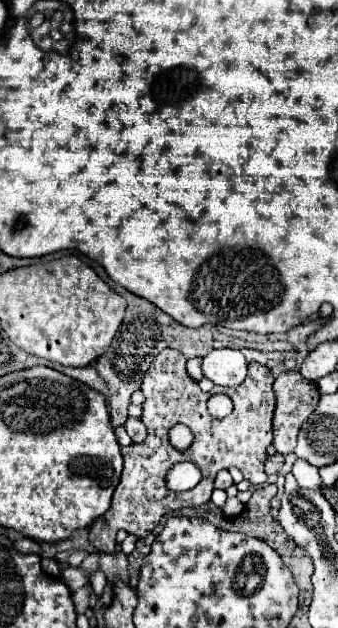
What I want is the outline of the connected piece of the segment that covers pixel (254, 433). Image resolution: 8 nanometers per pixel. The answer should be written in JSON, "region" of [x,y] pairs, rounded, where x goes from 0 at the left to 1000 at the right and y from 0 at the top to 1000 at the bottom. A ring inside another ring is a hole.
{"region":[[[482,556],[470,568],[429,591],[417,607],[417,623],[429,629],[417,670],[435,677],[435,699],[423,705],[393,705],[358,712],[364,721],[364,756],[340,779],[328,811],[293,823],[263,839],[263,865],[299,881],[340,877],[340,852],[352,842],[393,849],[405,855],[435,855],[476,823],[500,814],[541,807],[589,807],[624,795],[630,763],[654,747],[701,744],[743,772],[778,772],[790,753],[778,750],[790,731],[790,712],[808,702],[802,667],[814,648],[808,626],[808,597],[802,588],[766,578],[737,578],[731,600],[701,616],[636,616],[630,623],[595,623],[589,610],[571,607],[553,594],[553,568],[518,556]],[[636,626],[666,626],[689,635],[689,658],[666,667],[624,664],[612,654],[612,639]],[[524,674],[541,674],[571,689],[571,705],[559,715],[530,718],[500,705],[500,683]],[[524,734],[577,737],[601,763],[559,782],[512,785],[494,779],[494,750]]]}

